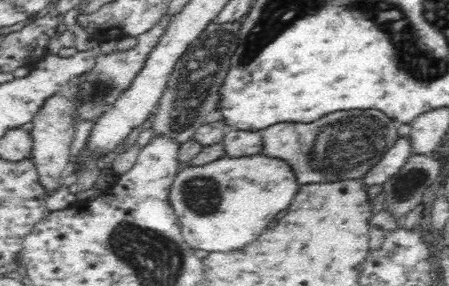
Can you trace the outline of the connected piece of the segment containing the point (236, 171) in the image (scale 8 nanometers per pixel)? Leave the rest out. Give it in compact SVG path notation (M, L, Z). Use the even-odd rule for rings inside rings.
M261 153L241 157L224 156L202 166L182 166L169 189L168 199L179 222L184 241L193 249L228 253L241 250L255 241L275 215L287 209L300 185L289 164Z

